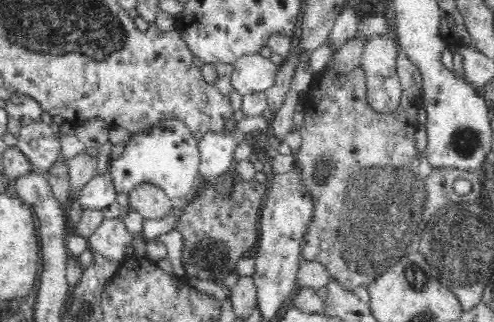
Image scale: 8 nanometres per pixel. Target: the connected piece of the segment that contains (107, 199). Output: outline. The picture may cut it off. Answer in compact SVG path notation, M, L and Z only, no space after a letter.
M107 171L95 174L79 191L78 203L81 209L93 208L101 210L109 207L117 199L112 174Z

